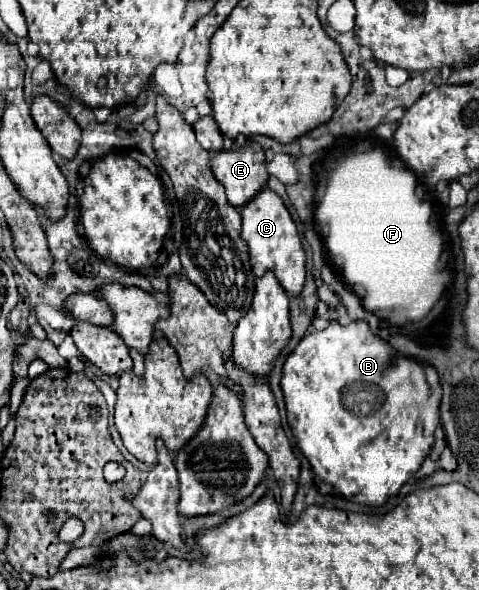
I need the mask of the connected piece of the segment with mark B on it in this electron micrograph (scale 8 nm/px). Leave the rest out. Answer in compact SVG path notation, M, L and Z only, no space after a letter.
M358 319L348 325L328 321L326 329L308 331L286 357L280 385L286 397L288 425L300 451L306 455L314 473L334 485L346 499L364 505L384 505L418 471L430 453L434 429L440 423L438 405L442 387L438 375L430 367L428 377L422 363L392 349L390 343L372 333L366 321Z

